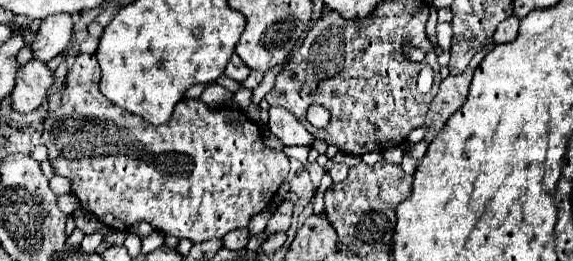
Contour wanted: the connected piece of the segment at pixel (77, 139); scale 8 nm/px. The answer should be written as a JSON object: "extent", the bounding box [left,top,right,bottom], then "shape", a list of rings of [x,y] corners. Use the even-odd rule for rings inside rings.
{"extent":[41,53,289,243],"shape":[[[87,53],[77,55],[65,81],[67,87],[61,105],[47,115],[41,139],[49,149],[55,173],[71,179],[71,191],[79,197],[81,207],[105,225],[125,231],[139,221],[147,221],[155,231],[191,239],[193,243],[223,239],[229,231],[247,227],[249,219],[271,203],[275,191],[287,179],[289,157],[269,149],[255,123],[243,117],[243,111],[211,109],[199,99],[183,99],[165,125],[153,127],[139,115],[109,103],[99,91],[99,77],[97,57]]]}

